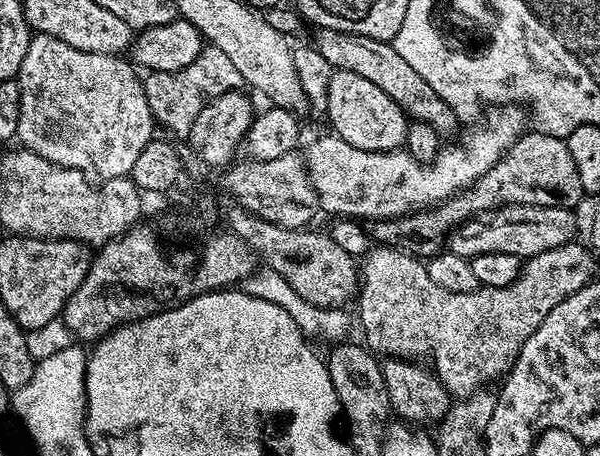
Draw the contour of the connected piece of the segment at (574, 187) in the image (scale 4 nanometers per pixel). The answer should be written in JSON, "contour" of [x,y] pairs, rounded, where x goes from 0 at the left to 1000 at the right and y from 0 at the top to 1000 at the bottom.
{"contour":[[[895,289],[872,292],[863,309],[855,311],[847,327],[827,351],[800,395],[793,395],[782,412],[752,434],[743,434],[727,452],[712,452],[707,461],[688,461],[665,478],[638,478],[615,489],[613,502],[625,533],[640,539],[662,539],[678,557],[688,557],[705,570],[715,570],[745,537],[753,504],[787,478],[808,474],[837,452],[947,452],[962,454],[962,443],[972,441],[973,428],[967,404],[967,377],[960,377],[960,357],[953,351],[953,333],[947,333],[943,305],[928,303],[918,294]]]}

